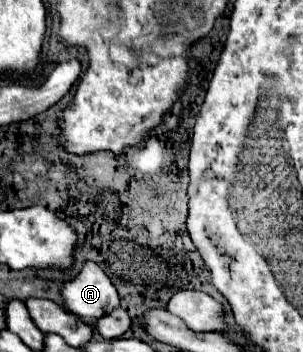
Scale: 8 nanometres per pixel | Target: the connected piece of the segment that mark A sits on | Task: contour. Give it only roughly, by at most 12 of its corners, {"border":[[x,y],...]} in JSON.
{"border":[[87,261],[63,285],[67,309],[97,321],[119,307],[107,273]]}

